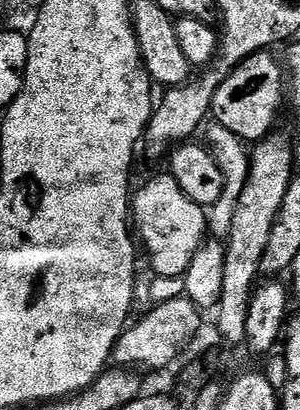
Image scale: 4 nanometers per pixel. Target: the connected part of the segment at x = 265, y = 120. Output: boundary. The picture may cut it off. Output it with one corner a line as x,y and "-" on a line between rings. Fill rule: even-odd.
265,50
255,52
250,58
243,60
229,74
220,86
217,93
213,96
211,119
220,124
230,134
234,134
239,140
245,142
260,142
265,139
264,136
276,124
276,115
280,112
280,107
284,104
284,72
276,65
276,60
272,57
271,51

